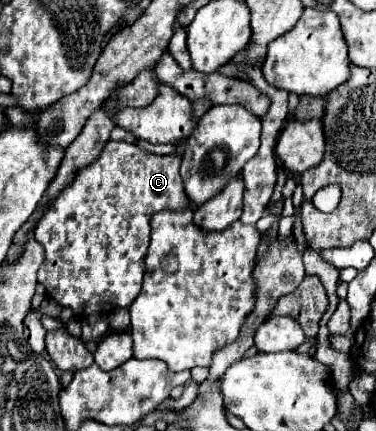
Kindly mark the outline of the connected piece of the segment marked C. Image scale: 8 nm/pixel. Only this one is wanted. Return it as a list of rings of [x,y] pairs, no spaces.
[[[110,140],[92,164],[74,172],[72,184],[54,198],[34,230],[36,240],[44,246],[44,266],[38,270],[38,282],[44,284],[46,294],[60,306],[72,308],[78,316],[108,312],[116,306],[128,308],[142,288],[152,214],[162,210],[186,210],[190,206],[178,168],[178,154],[156,156],[134,144]]]

